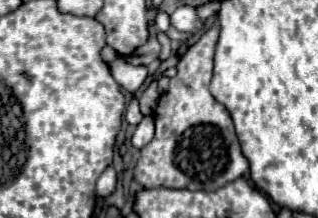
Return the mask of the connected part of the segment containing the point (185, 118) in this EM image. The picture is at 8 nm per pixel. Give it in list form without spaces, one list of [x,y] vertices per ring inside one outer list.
[[[213,25],[199,37],[195,45],[187,49],[187,53],[177,63],[177,75],[171,79],[167,93],[159,97],[159,103],[153,111],[155,137],[141,149],[141,157],[135,167],[135,179],[145,189],[171,187],[191,191],[215,191],[243,177],[243,173],[249,169],[227,109],[209,93],[217,37],[219,29],[217,25]]]

